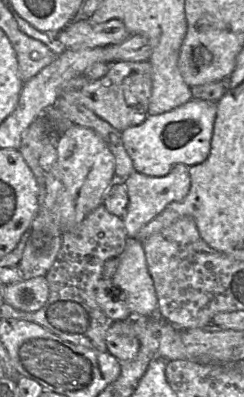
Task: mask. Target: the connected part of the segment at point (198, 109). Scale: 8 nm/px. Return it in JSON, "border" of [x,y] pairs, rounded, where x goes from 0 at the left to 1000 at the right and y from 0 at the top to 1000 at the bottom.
{"border":[[[783,247],[697,280],[607,290],[578,312],[500,330],[500,358],[553,431],[668,446],[725,411],[783,421],[840,406],[861,385],[885,280],[889,259]]]}

